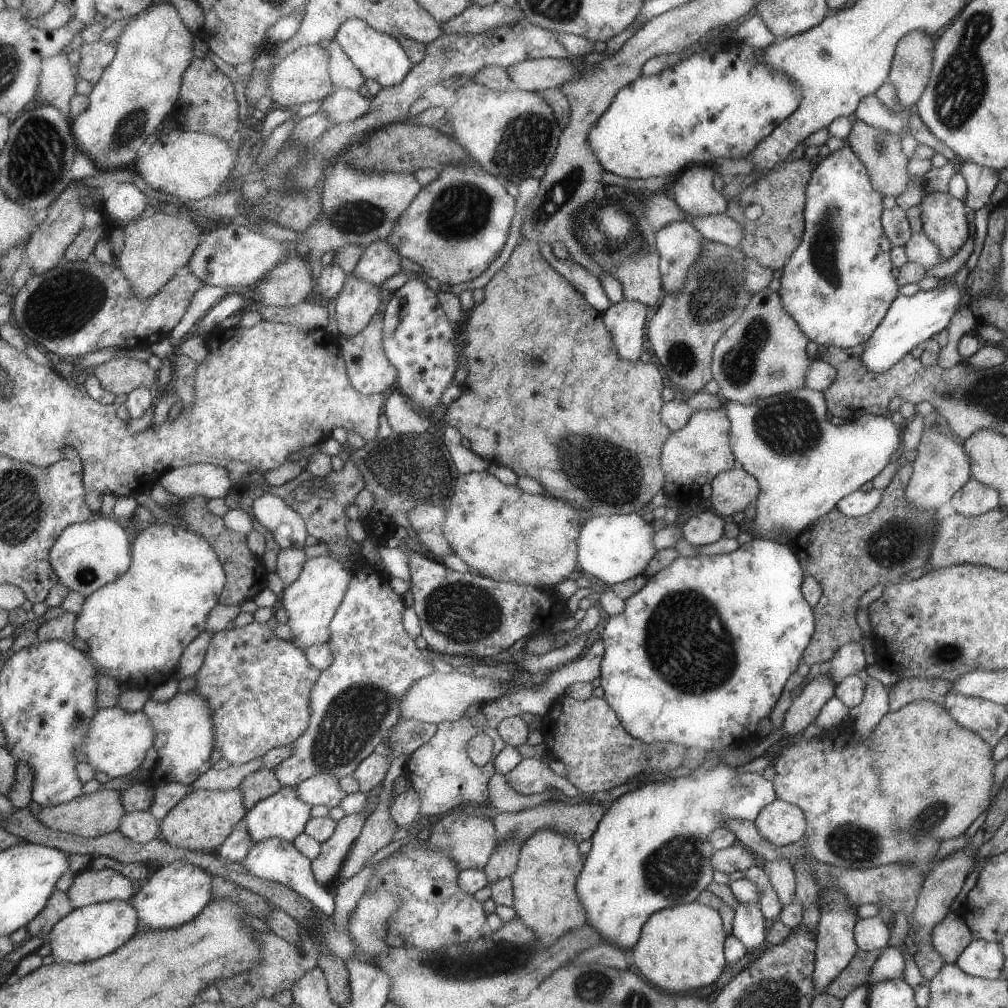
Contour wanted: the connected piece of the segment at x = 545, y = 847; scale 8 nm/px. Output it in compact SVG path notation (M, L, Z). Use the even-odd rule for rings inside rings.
M535 830L521 844L515 871L511 874L513 886L513 910L516 917L533 930L541 946L553 942L577 930L587 922L587 914L576 896L576 879L580 876L581 856L569 836L553 830Z

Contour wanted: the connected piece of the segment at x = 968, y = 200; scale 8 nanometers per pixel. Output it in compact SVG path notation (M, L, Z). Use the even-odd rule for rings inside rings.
M959 162L957 172L963 175L965 181L967 194L963 201L964 205L971 208L971 212L985 206L989 202L989 197L991 196L991 192L993 192L993 188L995 188L995 184L997 184L998 171L975 163Z

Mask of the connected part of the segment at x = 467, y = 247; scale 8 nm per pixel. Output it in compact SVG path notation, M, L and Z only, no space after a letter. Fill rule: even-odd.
M478 165L447 166L440 170L437 180L423 187L413 205L400 217L387 242L401 254L401 258L415 262L427 277L435 278L439 283L453 285L470 281L480 276L500 254L501 246L507 240L509 220L516 212L513 208L516 208L513 198L505 188Z

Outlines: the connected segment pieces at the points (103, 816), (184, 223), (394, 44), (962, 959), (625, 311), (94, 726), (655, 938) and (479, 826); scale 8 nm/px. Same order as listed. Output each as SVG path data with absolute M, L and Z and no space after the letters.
M99 788L94 793L81 795L71 802L41 808L36 817L52 830L91 839L120 831L122 820L127 814L121 804L121 791Z
M160 208L150 218L142 217L131 222L124 232L124 247L116 258L116 263L129 280L133 294L141 300L155 298L161 288L177 276L177 270L191 261L203 240L197 218L190 212L184 211L179 216L171 216L163 213Z
M351 18L347 20L335 37L347 55L353 60L353 63L365 79L377 82L382 88L389 86L399 86L401 82L405 82L405 78L412 73L414 63L405 48L399 43L398 38L393 38L383 32L375 30L373 26L369 26L369 22L359 18Z
M972 939L954 963L965 974L984 979L997 979L1000 978L1003 958L998 944L983 939Z
M622 298L602 313L604 325L612 335L616 354L627 362L639 360L643 344L643 322L647 318L645 305Z
M117 706L100 710L93 717L83 752L97 771L107 774L109 779L114 779L139 770L155 742L156 730L144 710L129 712Z
M697 901L656 910L640 932L640 938L629 950L633 966L653 986L667 993L695 990L711 984L723 970L723 940L725 926L719 911Z
M461 808L451 810L436 820L429 844L445 850L451 855L459 870L484 869L497 845L497 832L493 820L486 819L482 814L463 813Z

